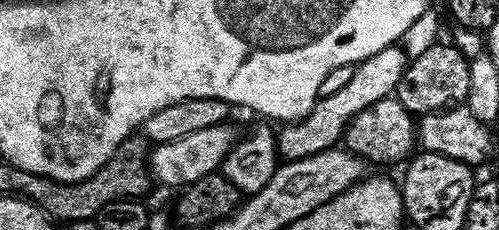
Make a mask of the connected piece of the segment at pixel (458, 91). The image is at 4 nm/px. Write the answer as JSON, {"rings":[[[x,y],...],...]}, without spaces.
{"rings":[[[450,42],[434,44],[424,54],[413,57],[407,63],[404,78],[400,78],[400,86],[396,93],[396,99],[404,110],[408,110],[415,118],[432,116],[435,112],[449,112],[450,109],[465,105],[470,98],[470,61],[465,54]]]}

